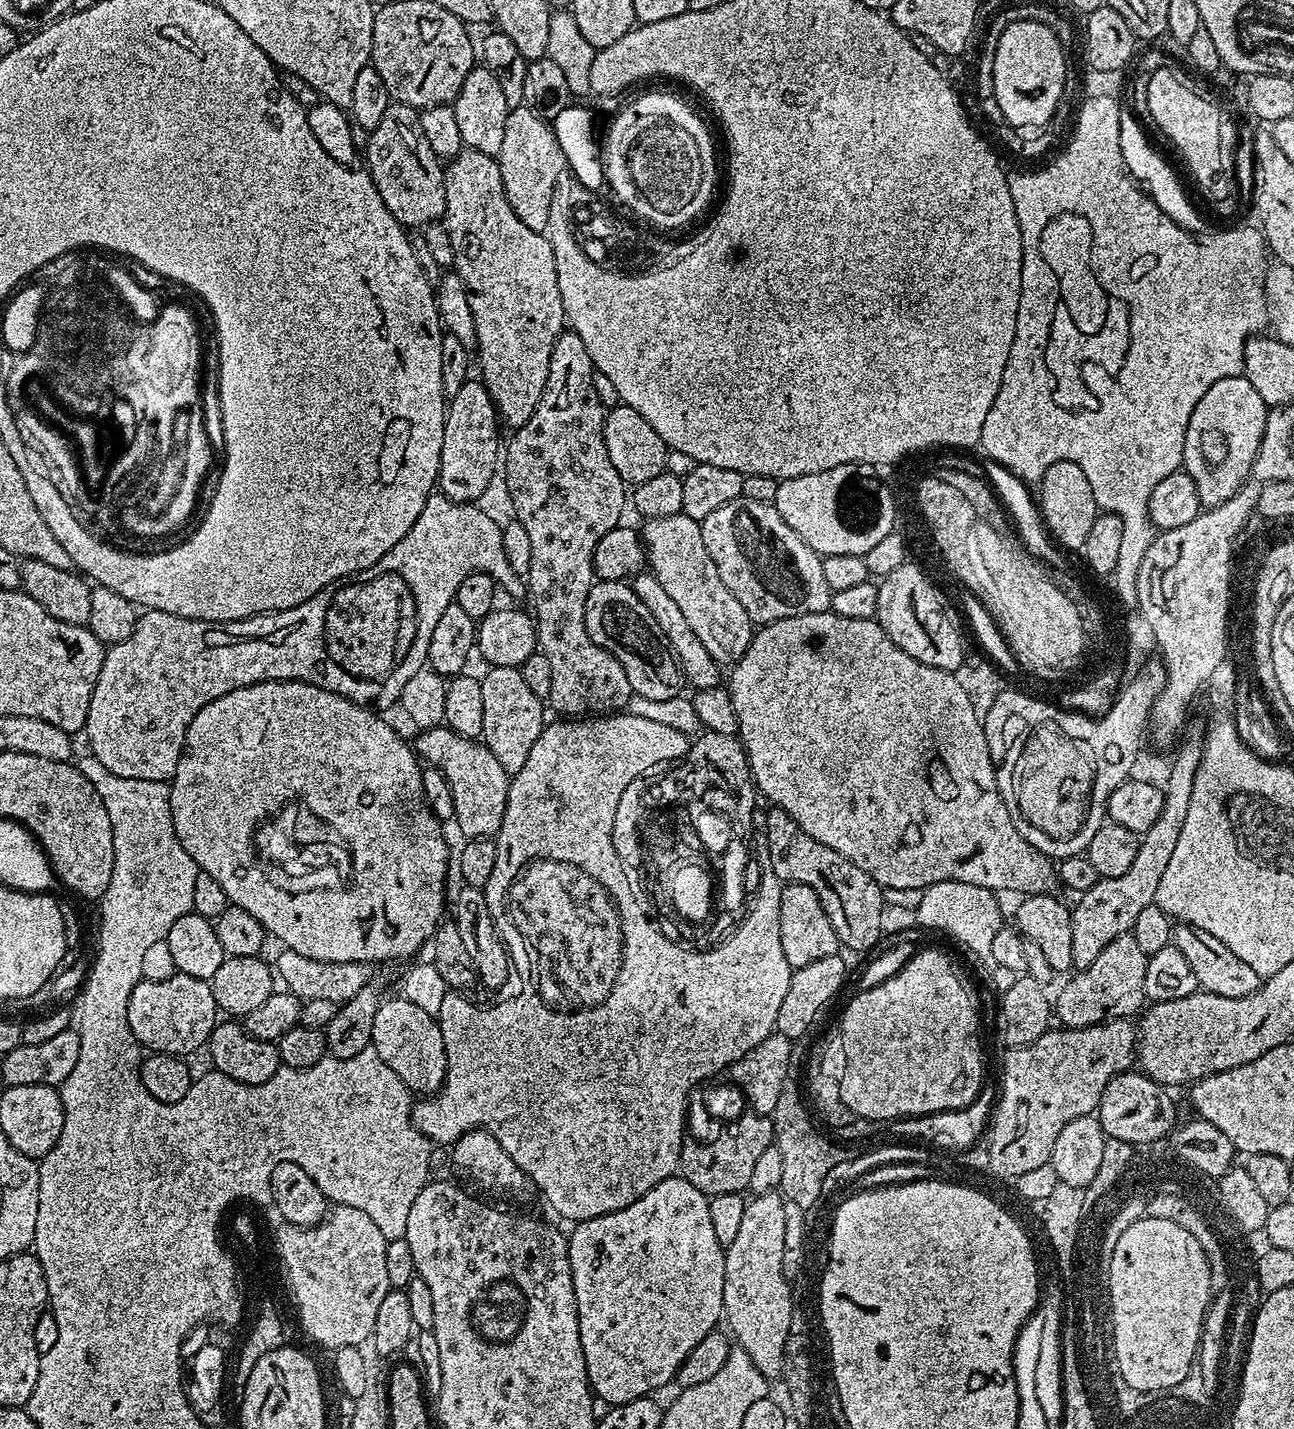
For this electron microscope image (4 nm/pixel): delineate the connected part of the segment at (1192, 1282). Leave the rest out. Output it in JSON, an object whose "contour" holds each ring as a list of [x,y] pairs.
{"contour":[[[1164,1218],[1147,1219],[1144,1225],[1132,1228],[1120,1239],[1120,1249],[1114,1253],[1113,1273],[1109,1274],[1112,1284],[1109,1299],[1114,1314],[1116,1364],[1130,1386],[1160,1394],[1189,1377],[1196,1360],[1196,1350],[1198,1354],[1202,1344],[1205,1312],[1212,1296],[1210,1276],[1206,1254],[1198,1242],[1174,1222]]]}

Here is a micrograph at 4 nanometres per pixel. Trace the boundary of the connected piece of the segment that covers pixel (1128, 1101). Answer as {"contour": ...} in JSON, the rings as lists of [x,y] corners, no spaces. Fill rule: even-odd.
{"contour":[[[1139,1070],[1120,1072],[1112,1077],[1100,1099],[1098,1119],[1105,1137],[1122,1138],[1137,1146],[1163,1141],[1177,1127],[1176,1104],[1165,1085],[1154,1082]]]}

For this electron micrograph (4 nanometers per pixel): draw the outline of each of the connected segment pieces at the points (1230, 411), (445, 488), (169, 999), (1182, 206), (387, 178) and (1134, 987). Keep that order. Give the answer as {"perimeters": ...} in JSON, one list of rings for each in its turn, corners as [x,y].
{"perimeters":[[[[1243,374],[1214,382],[1214,386],[1210,386],[1210,390],[1206,390],[1202,398],[1198,398],[1198,406],[1194,406],[1194,414],[1190,414],[1190,422],[1186,426],[1182,471],[1190,474],[1190,478],[1194,480],[1198,498],[1205,509],[1226,502],[1226,498],[1234,498],[1238,489],[1243,484],[1249,483],[1254,458],[1258,454],[1262,434],[1266,430],[1266,418],[1269,411],[1268,404],[1262,402],[1258,390],[1250,386],[1250,382]]],[[[469,378],[462,390],[451,396],[446,404],[438,481],[438,488],[443,496],[459,504],[470,504],[479,499],[494,475],[494,466],[502,451],[499,427],[501,425],[498,423],[496,407],[484,381]]],[[[181,972],[166,978],[166,982],[140,979],[134,986],[130,994],[130,1002],[126,1006],[126,1022],[132,1031],[131,1039],[135,1040],[141,1049],[152,1054],[165,1052],[167,1056],[187,1057],[189,1055],[187,1052],[192,1052],[195,1048],[203,1049],[207,1045],[210,1034],[217,1026],[218,1009],[214,1002],[212,985],[209,981],[190,978]]],[[[1121,107],[1120,125],[1118,126],[1118,146],[1122,150],[1124,167],[1127,168],[1128,175],[1152,197],[1153,202],[1171,220],[1178,222],[1178,226],[1182,226],[1187,232],[1209,231],[1210,224],[1204,221],[1203,214],[1196,209],[1195,202],[1188,197],[1188,192],[1184,189],[1183,182],[1176,177],[1175,170],[1168,165],[1167,158],[1148,141],[1144,128],[1145,125],[1132,113],[1131,107]]],[[[389,103],[386,114],[382,114],[378,126],[368,133],[368,145],[362,149],[362,160],[368,163],[367,175],[371,176],[374,190],[382,194],[382,202],[386,202],[386,210],[394,214],[399,224],[408,230],[423,229],[423,224],[432,224],[443,217],[446,206],[446,186],[444,185],[445,165],[430,150],[430,142],[426,134],[422,134],[422,122],[417,109],[405,104]]],[[[1132,935],[1114,938],[1090,966],[1065,979],[1069,980],[1056,996],[1056,1016],[1060,1019],[1057,1021],[1065,1028],[1085,1028],[1135,1017],[1146,1004],[1144,987],[1147,965],[1148,956],[1142,954]]]]}

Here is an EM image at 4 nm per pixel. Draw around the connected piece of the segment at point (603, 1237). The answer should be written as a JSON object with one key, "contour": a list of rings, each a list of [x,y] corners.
{"contour":[[[677,1174],[658,1182],[654,1190],[650,1190],[642,1198],[638,1198],[630,1206],[617,1212],[602,1214],[598,1218],[579,1221],[576,1228],[568,1236],[568,1257],[570,1258],[570,1274],[574,1278],[574,1298],[578,1306],[578,1330],[582,1338],[582,1354],[586,1358],[586,1374],[588,1385],[597,1397],[605,1400],[605,1405],[625,1404],[643,1396],[656,1394],[659,1388],[671,1385],[676,1379],[682,1362],[686,1362],[686,1354],[706,1338],[706,1334],[717,1331],[719,1322],[724,1316],[724,1248],[714,1235],[714,1226],[710,1222],[709,1197],[698,1190],[698,1186],[690,1186],[690,1182]]]}

